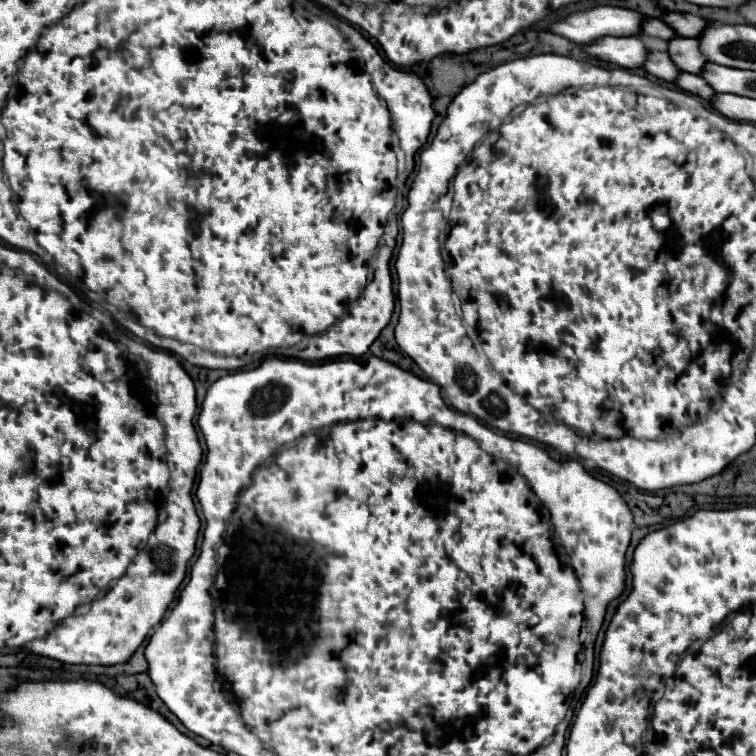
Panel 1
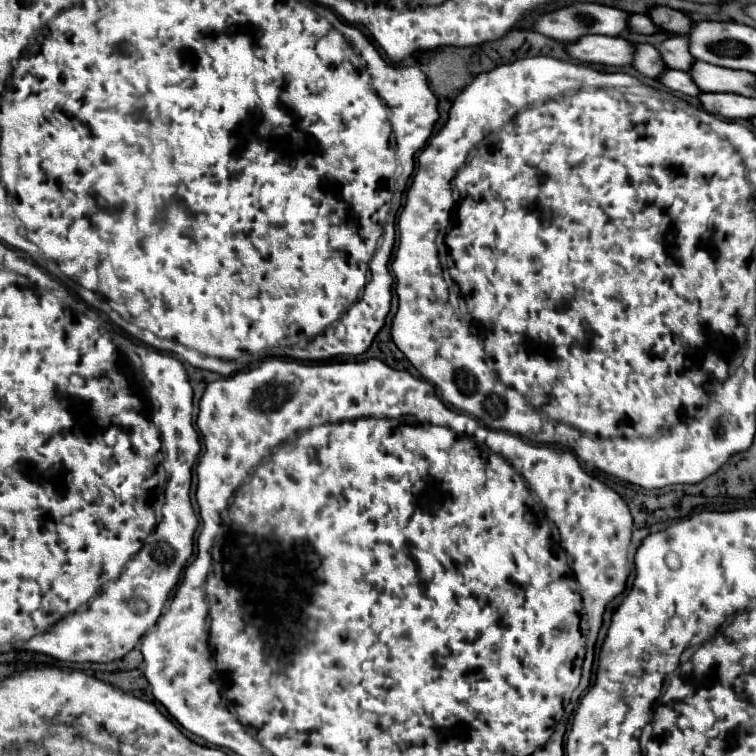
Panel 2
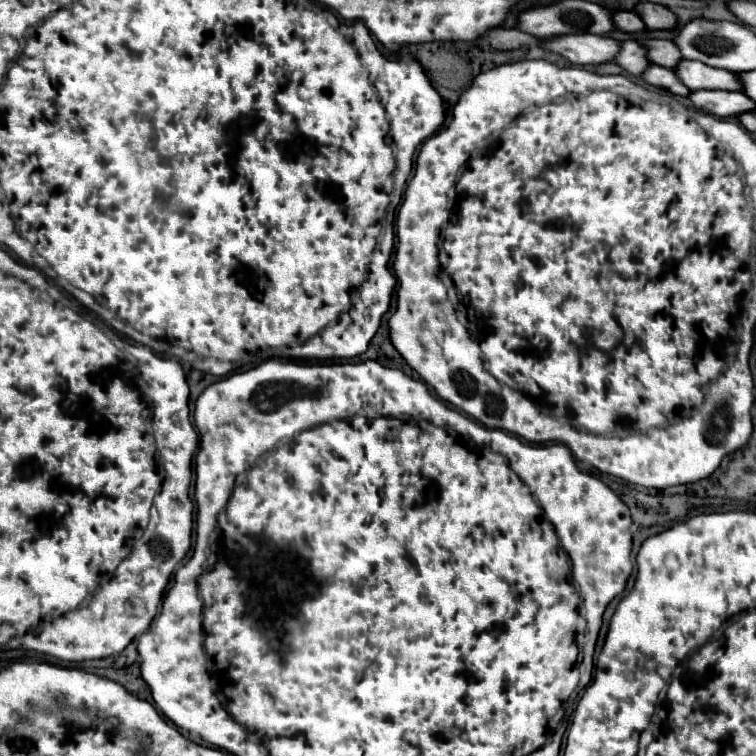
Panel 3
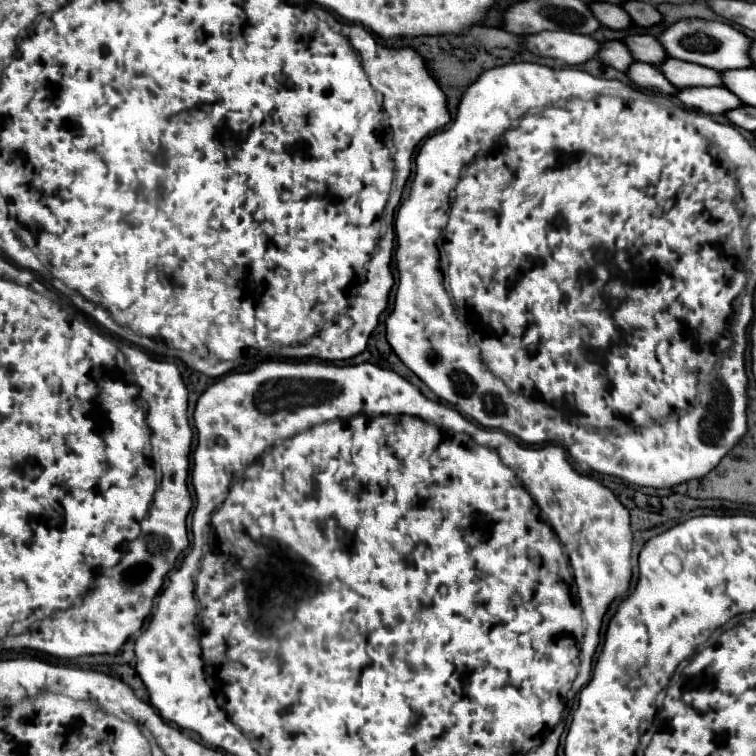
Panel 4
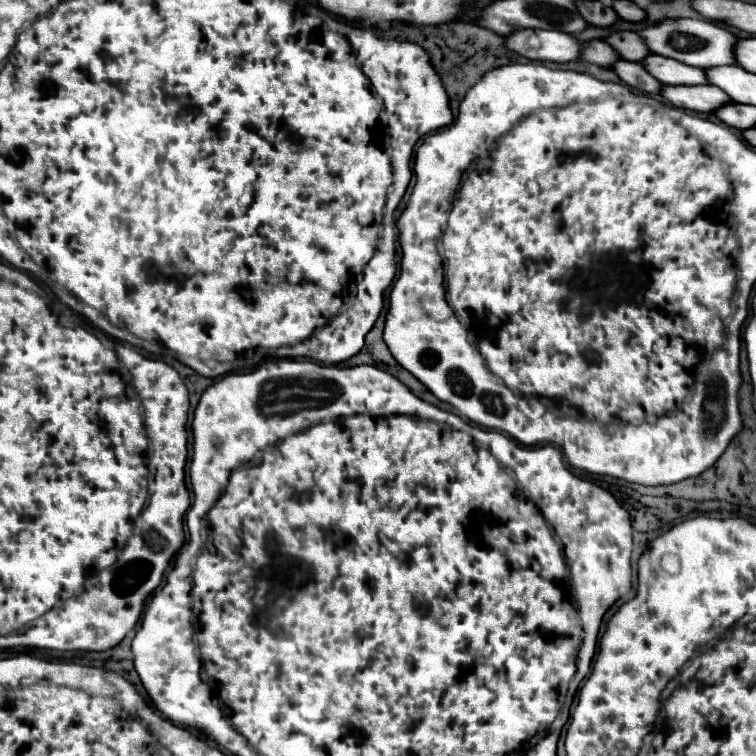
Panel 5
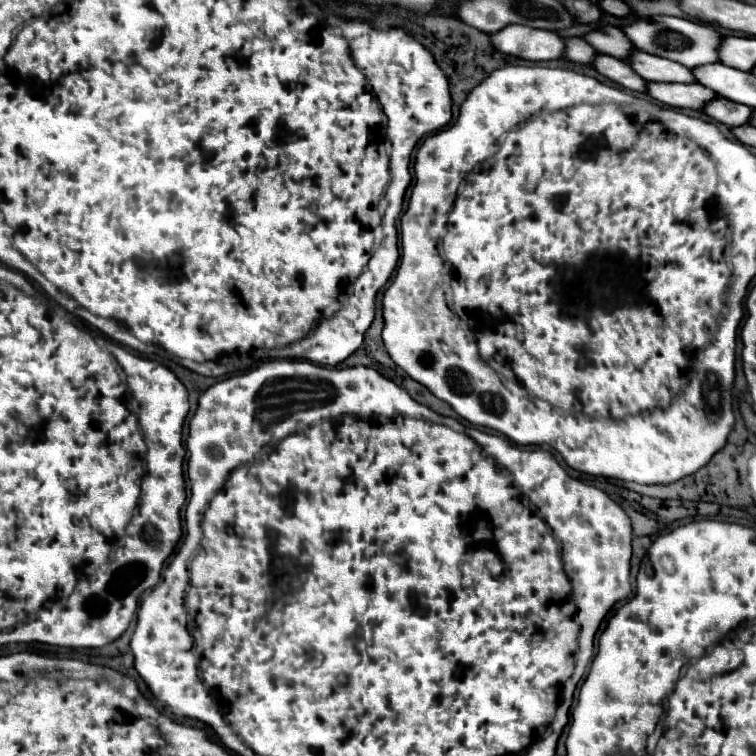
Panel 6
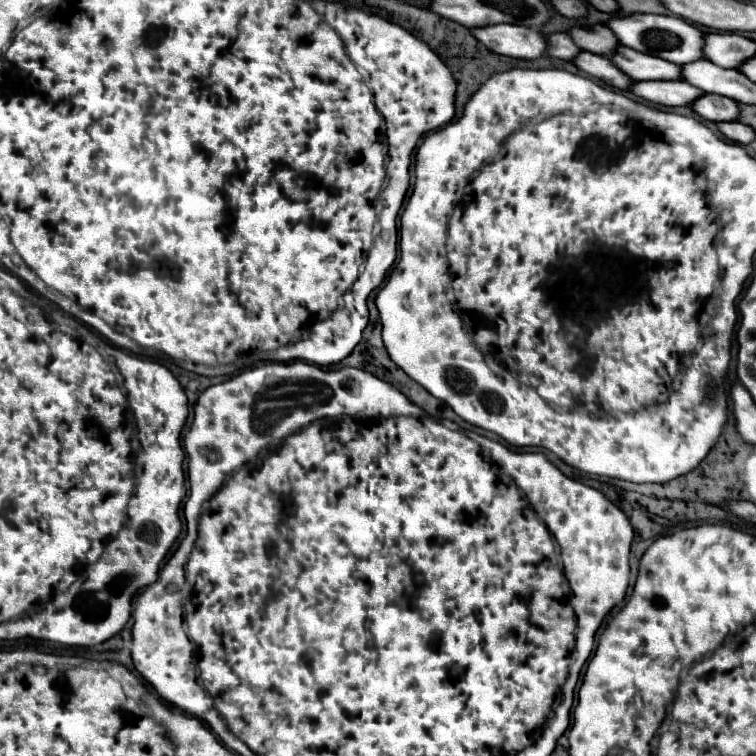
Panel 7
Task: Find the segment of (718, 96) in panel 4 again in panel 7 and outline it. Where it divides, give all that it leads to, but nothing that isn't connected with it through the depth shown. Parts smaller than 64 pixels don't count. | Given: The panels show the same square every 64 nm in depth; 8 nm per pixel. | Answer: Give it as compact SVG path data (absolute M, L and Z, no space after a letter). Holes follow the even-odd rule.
M658 80L658 82L634 82L632 92L644 100L662 106L690 106L704 96L700 88L686 84L686 80Z

